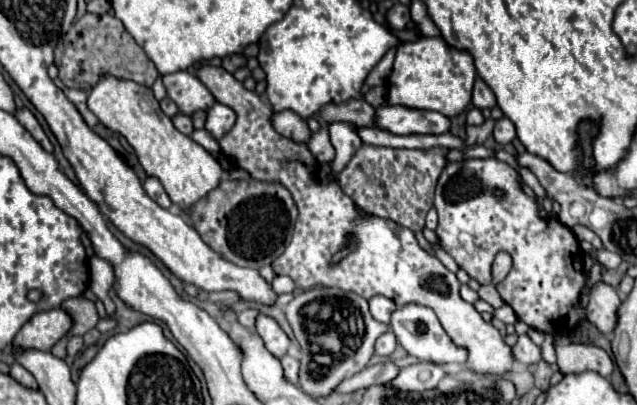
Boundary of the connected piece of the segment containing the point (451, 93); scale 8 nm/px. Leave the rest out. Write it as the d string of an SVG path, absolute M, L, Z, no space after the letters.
M421 36L415 42L399 44L393 70L391 70L389 78L387 78L387 90L389 90L387 92L387 104L391 104L391 106L401 104L405 108L435 110L435 112L443 112L445 116L457 116L471 102L473 80L475 80L475 66L473 66L473 60L471 60L471 56L467 52L449 48L443 38L423 38Z

